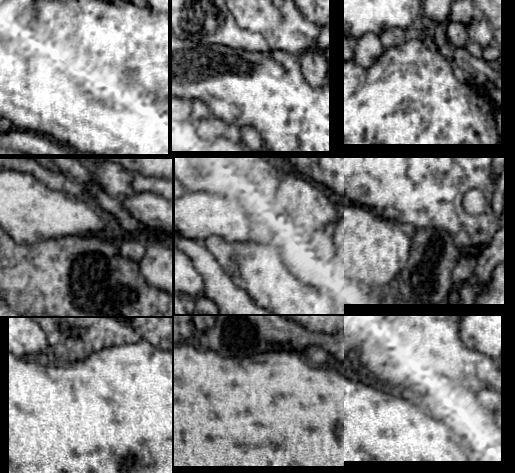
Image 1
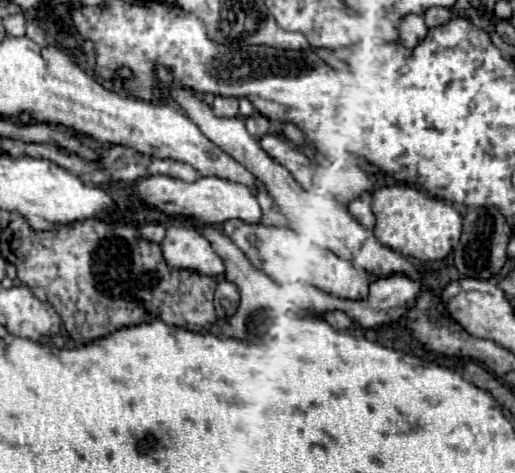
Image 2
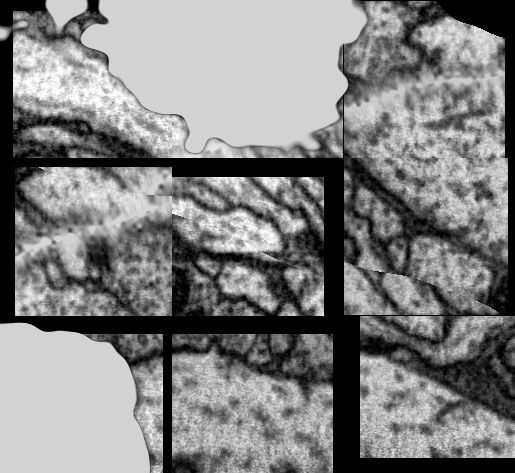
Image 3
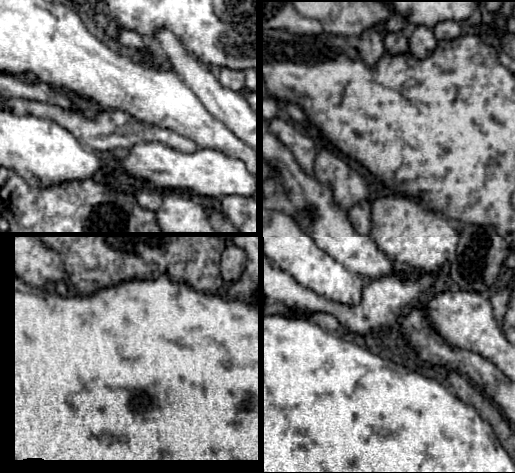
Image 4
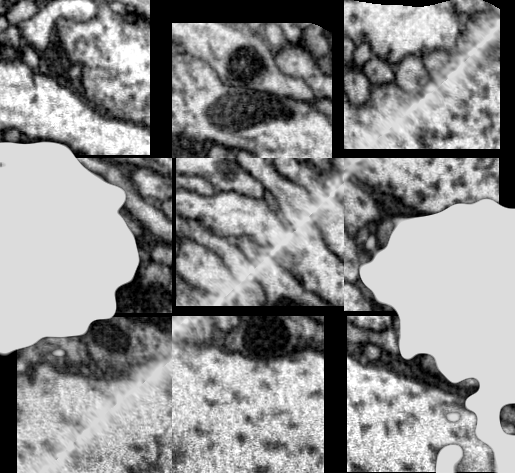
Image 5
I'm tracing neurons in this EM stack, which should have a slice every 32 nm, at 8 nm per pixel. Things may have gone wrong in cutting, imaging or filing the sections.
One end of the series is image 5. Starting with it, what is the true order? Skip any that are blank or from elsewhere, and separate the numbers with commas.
5, 1, 2, 4, 3

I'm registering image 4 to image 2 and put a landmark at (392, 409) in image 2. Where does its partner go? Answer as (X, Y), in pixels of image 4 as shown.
(376, 416)

